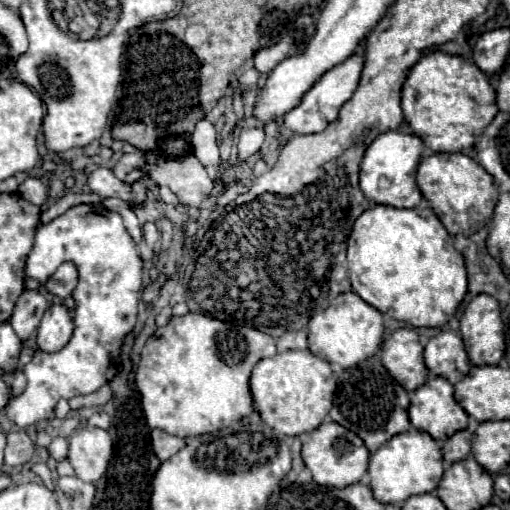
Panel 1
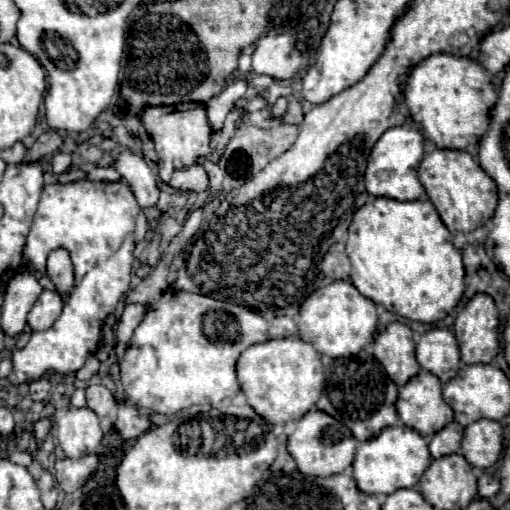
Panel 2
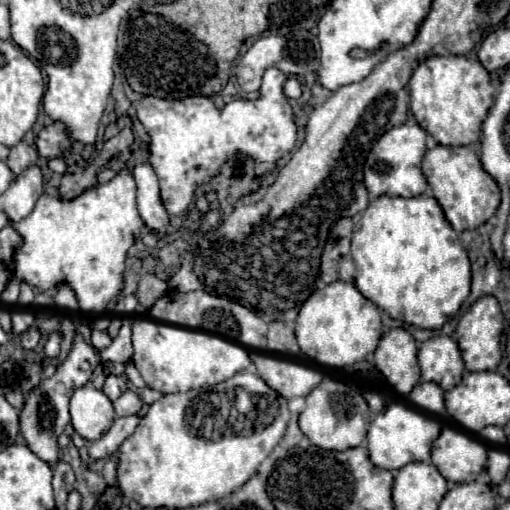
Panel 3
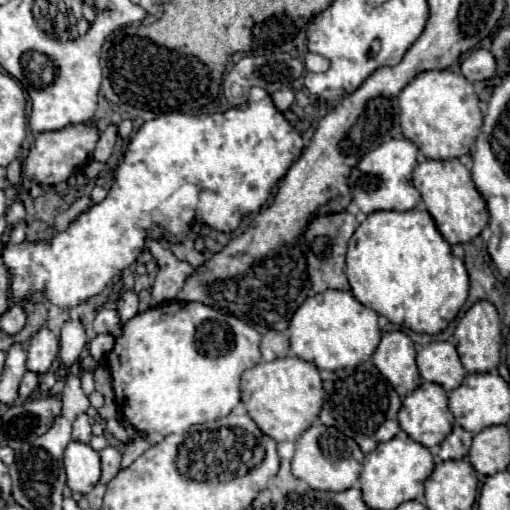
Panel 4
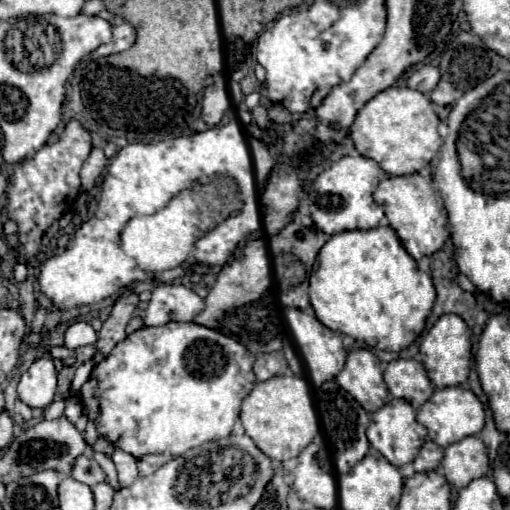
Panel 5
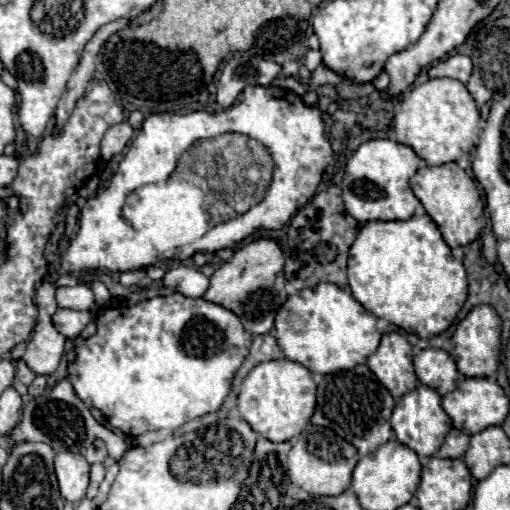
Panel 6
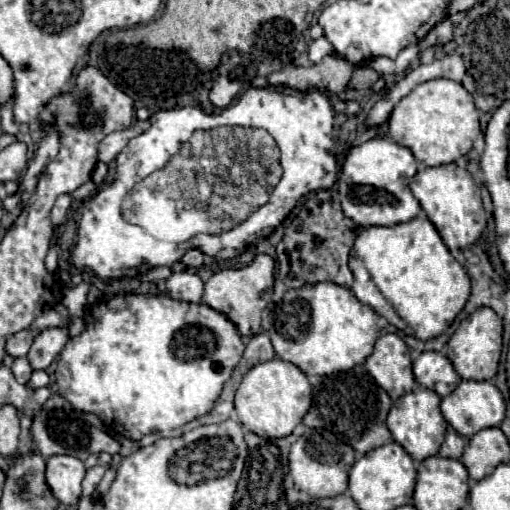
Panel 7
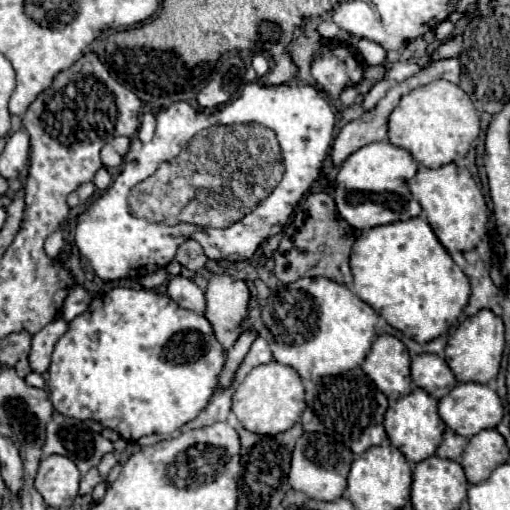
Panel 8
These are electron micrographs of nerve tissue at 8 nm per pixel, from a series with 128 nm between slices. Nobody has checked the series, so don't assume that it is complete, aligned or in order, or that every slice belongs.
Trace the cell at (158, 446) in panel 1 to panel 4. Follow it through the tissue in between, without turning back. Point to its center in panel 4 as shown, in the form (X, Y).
(111, 460)

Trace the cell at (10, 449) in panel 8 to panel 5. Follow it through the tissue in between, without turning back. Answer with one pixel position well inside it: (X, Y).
(3, 434)

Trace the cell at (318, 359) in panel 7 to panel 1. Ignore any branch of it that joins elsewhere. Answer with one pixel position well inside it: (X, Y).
(351, 331)

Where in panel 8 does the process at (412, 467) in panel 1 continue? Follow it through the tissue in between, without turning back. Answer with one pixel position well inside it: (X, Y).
(379, 484)

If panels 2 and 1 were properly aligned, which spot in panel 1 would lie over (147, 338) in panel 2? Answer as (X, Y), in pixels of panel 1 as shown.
(153, 359)

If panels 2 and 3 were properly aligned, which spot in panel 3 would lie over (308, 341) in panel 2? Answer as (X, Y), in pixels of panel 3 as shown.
(313, 349)

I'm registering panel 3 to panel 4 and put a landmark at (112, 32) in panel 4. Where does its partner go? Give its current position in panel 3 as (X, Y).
(125, 9)

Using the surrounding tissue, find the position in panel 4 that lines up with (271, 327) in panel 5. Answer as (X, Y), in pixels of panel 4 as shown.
(271, 310)

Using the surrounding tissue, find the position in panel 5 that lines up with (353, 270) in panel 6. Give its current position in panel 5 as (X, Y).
(315, 289)

